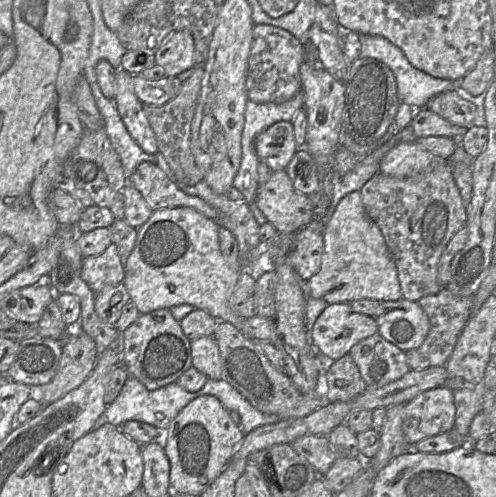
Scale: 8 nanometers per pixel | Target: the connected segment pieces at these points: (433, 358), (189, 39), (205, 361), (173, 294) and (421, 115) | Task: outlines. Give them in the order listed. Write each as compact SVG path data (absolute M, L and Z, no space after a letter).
M442 287L437 294L424 296L417 301L429 319L430 328L420 347L405 351L410 370L423 370L434 366L444 366L447 363L465 324L472 315L473 299L474 295L460 297Z
M189 31L173 32L154 55L155 65L164 69L166 77L176 77L195 67L194 40Z
M201 337L191 341L192 367L208 379L223 379L223 366L219 347L213 337Z
M188 207L153 211L150 218L138 228L134 249L124 267L123 285L140 314L189 304L195 309L208 312L218 321L232 324L242 332L243 318L236 314L230 305L230 299L238 281L240 270L228 266L221 254L219 227L216 221Z
M417 108L410 123L417 137L446 136L452 139L463 139L468 127L449 122L427 108Z

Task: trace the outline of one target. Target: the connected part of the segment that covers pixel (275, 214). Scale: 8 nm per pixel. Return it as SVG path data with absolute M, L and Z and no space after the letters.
M286 170L272 172L264 185L258 184L254 202L278 234L295 234L314 219L314 198L297 192Z

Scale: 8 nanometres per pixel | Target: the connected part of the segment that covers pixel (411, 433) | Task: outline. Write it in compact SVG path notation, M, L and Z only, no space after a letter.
M443 386L418 394L402 408L402 428L406 441L415 447L427 437L455 428L455 414L453 390Z

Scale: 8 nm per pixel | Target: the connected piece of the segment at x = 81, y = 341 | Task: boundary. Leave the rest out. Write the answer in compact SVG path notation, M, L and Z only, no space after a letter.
M68 327L68 338L53 379L41 388L41 403L48 405L79 387L92 372L99 350L95 341L85 332Z

